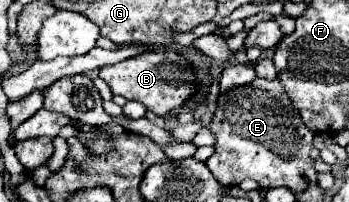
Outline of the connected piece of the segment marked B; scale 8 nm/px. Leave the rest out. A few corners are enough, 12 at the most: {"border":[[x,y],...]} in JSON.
{"border":[[175,51],[105,65],[113,95],[159,117],[183,107],[197,75]]}

